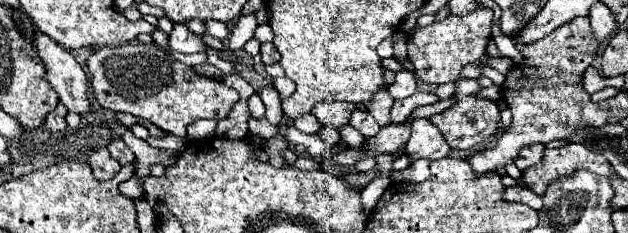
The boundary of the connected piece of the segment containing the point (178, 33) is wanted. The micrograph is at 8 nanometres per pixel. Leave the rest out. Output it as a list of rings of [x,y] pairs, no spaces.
[[[174,24],[172,32],[170,32],[170,46],[172,46],[172,50],[186,52],[186,54],[206,50],[204,40],[198,34],[194,34],[192,30],[188,30],[186,24]]]

